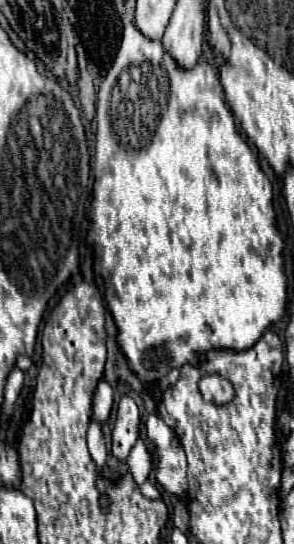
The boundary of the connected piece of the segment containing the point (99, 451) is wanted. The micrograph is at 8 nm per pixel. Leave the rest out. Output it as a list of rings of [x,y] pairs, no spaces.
[[[91,421],[89,425],[89,433],[87,433],[87,443],[89,443],[89,453],[97,465],[97,469],[101,471],[105,467],[105,459],[107,459],[107,451],[105,451],[105,441],[103,441],[103,433],[99,423]]]

